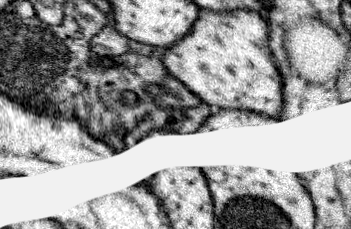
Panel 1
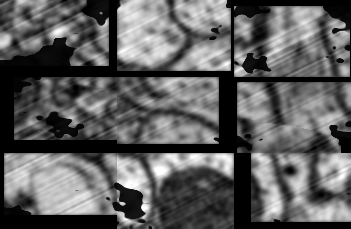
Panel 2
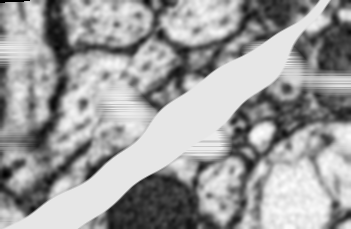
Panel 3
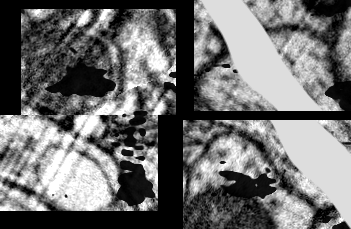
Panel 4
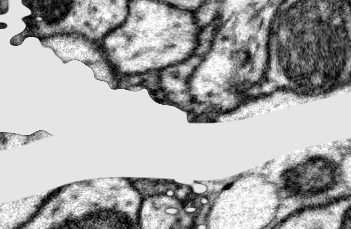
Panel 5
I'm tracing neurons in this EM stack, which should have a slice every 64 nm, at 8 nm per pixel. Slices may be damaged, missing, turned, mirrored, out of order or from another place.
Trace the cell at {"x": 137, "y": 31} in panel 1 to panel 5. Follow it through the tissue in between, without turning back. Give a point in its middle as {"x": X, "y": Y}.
{"x": 158, "y": 35}

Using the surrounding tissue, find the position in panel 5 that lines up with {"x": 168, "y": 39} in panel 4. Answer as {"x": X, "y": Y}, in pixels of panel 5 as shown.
{"x": 215, "y": 47}

